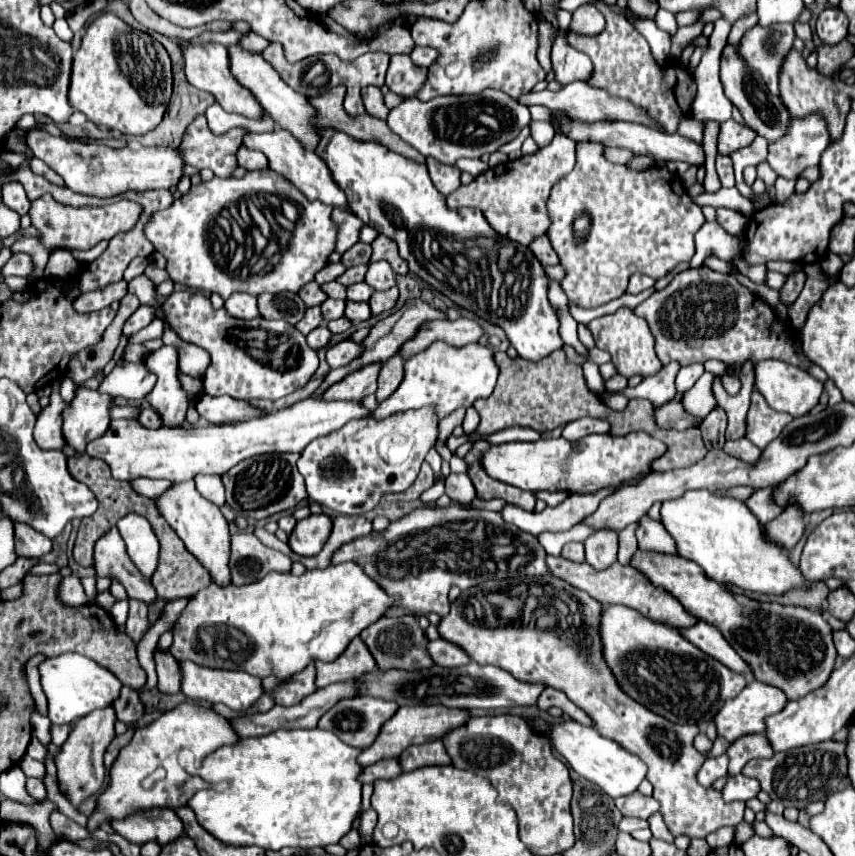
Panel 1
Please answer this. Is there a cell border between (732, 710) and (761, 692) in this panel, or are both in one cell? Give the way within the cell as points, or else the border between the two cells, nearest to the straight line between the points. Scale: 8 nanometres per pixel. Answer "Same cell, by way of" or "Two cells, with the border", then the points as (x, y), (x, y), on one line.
Same cell, by way of (749, 693)

